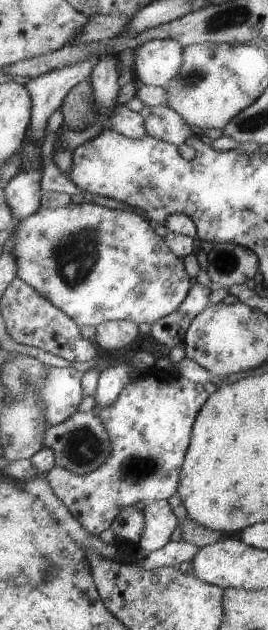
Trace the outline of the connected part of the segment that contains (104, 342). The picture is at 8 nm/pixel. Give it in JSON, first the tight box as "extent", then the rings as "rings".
{"extent":[97,320,141,353],"rings":[[[109,320],[101,322],[97,327],[97,342],[106,353],[127,349],[141,335],[139,324],[133,320]]]}

